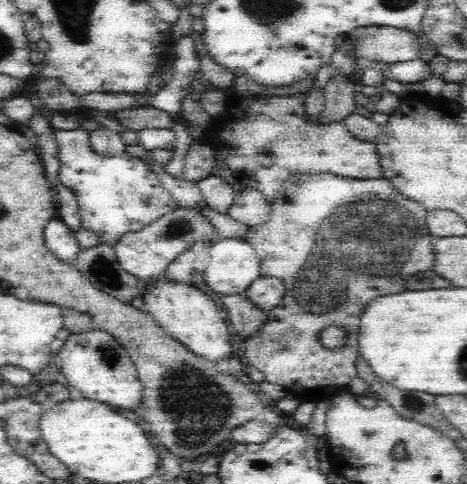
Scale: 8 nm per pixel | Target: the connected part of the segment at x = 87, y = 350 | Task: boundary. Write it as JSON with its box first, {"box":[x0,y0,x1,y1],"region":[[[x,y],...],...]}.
{"box":[57,329,142,411],"region":[[[94,329],[86,333],[71,333],[57,354],[67,385],[77,389],[84,398],[128,411],[142,403],[142,384],[136,366],[124,346],[109,333]]]}

